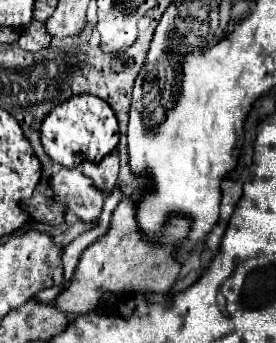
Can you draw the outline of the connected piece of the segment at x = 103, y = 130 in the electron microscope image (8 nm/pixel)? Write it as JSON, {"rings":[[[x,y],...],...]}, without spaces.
{"rings":[[[76,94],[46,114],[40,126],[40,142],[46,154],[66,168],[74,168],[84,160],[100,162],[118,146],[118,120],[106,100],[92,94]]]}

